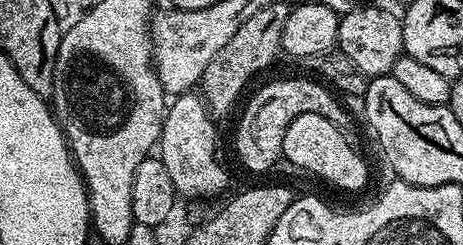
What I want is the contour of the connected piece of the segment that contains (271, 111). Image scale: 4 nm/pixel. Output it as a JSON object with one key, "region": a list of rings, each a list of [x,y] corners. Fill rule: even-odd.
{"region":[[[274,80],[247,102],[238,120],[238,129],[234,132],[234,148],[238,151],[239,162],[248,171],[266,172],[280,160],[284,134],[288,126],[300,118],[300,114],[320,114],[343,130],[350,130],[353,126],[354,120],[342,109],[341,102],[336,98],[338,96],[325,83],[314,80]]]}

